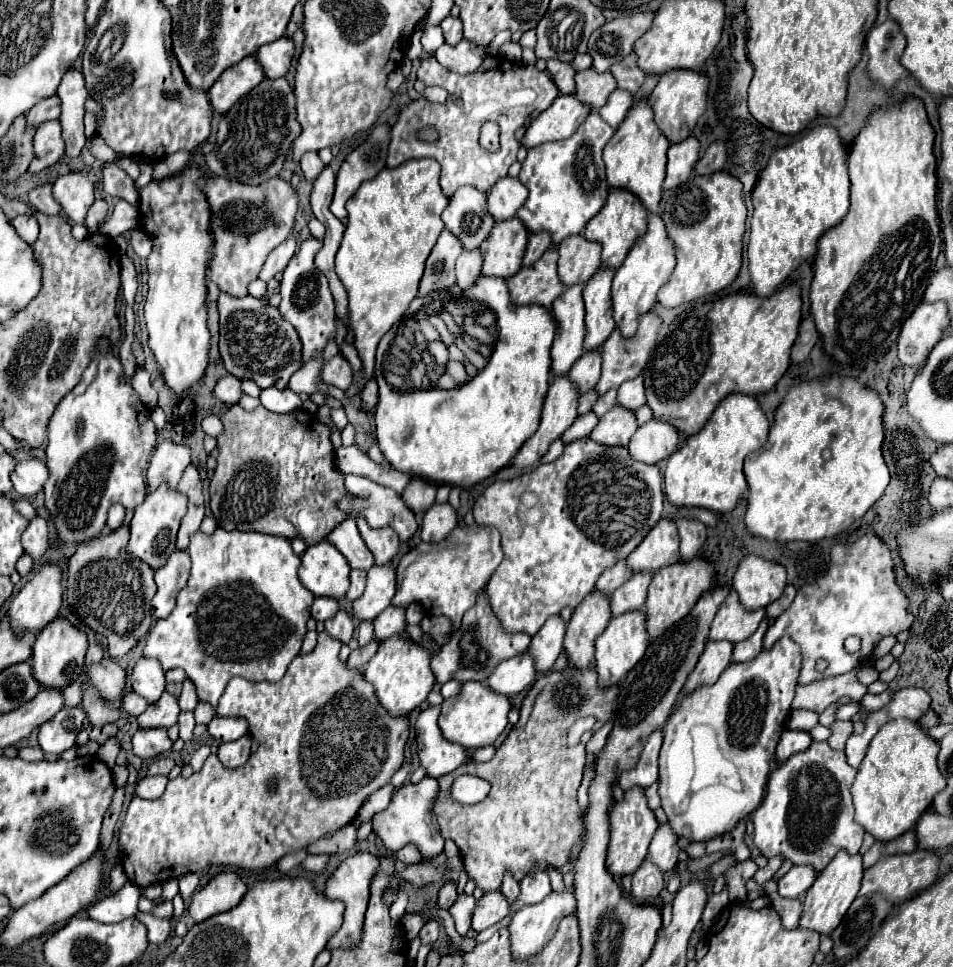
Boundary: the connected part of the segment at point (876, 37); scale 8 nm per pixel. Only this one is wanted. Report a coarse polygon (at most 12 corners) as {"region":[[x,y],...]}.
{"region":[[895,20],[867,36],[869,76],[883,86],[903,78],[905,36]]}

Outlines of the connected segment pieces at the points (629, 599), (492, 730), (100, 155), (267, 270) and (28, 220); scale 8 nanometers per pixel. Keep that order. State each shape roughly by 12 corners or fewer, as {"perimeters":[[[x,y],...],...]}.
{"perimeters":[[[633,574],[611,594],[613,616],[641,610],[653,574]],[[469,680],[441,704],[449,742],[477,750],[507,726],[511,702]],[[93,136],[89,152],[95,160],[111,162],[117,154]],[[289,236],[267,256],[259,278],[269,282],[297,252]],[[31,214],[13,218],[17,234],[35,244],[39,224]]]}

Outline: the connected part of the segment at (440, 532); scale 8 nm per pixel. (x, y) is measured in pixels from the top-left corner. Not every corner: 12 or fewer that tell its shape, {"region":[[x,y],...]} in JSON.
{"region":[[433,504],[421,522],[423,542],[443,542],[457,510]]}

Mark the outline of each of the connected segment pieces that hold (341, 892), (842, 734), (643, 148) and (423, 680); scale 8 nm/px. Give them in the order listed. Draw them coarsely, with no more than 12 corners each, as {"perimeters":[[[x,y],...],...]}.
{"perimeters":[[[357,852],[325,884],[345,904],[327,950],[357,948],[379,858]],[[835,720],[827,744],[843,750],[853,734],[853,722]],[[647,98],[603,150],[611,188],[657,212],[669,142]],[[403,634],[379,642],[363,676],[393,716],[425,702],[431,654]]]}

